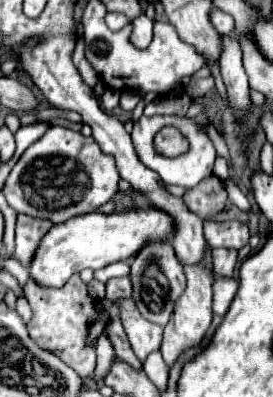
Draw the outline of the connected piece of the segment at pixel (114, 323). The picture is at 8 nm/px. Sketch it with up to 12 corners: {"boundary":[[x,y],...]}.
{"boundary":[[110,319],[104,333],[116,355],[142,369],[134,355],[120,319]]}

